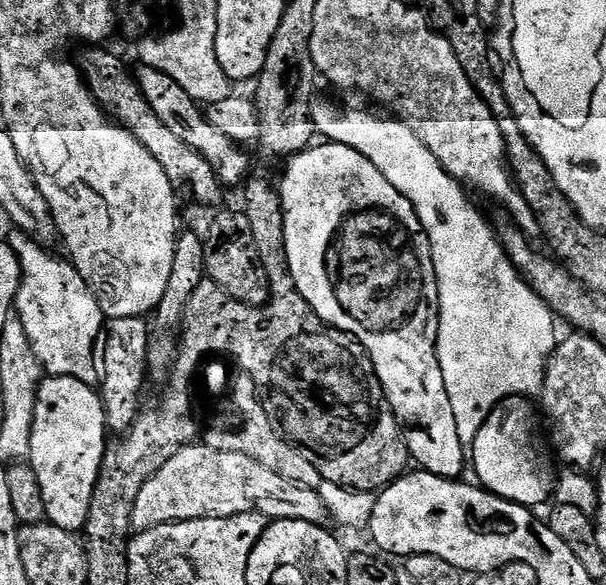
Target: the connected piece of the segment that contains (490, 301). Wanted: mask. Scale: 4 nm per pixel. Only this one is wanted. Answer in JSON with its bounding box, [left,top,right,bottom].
[312,98,554,445]

